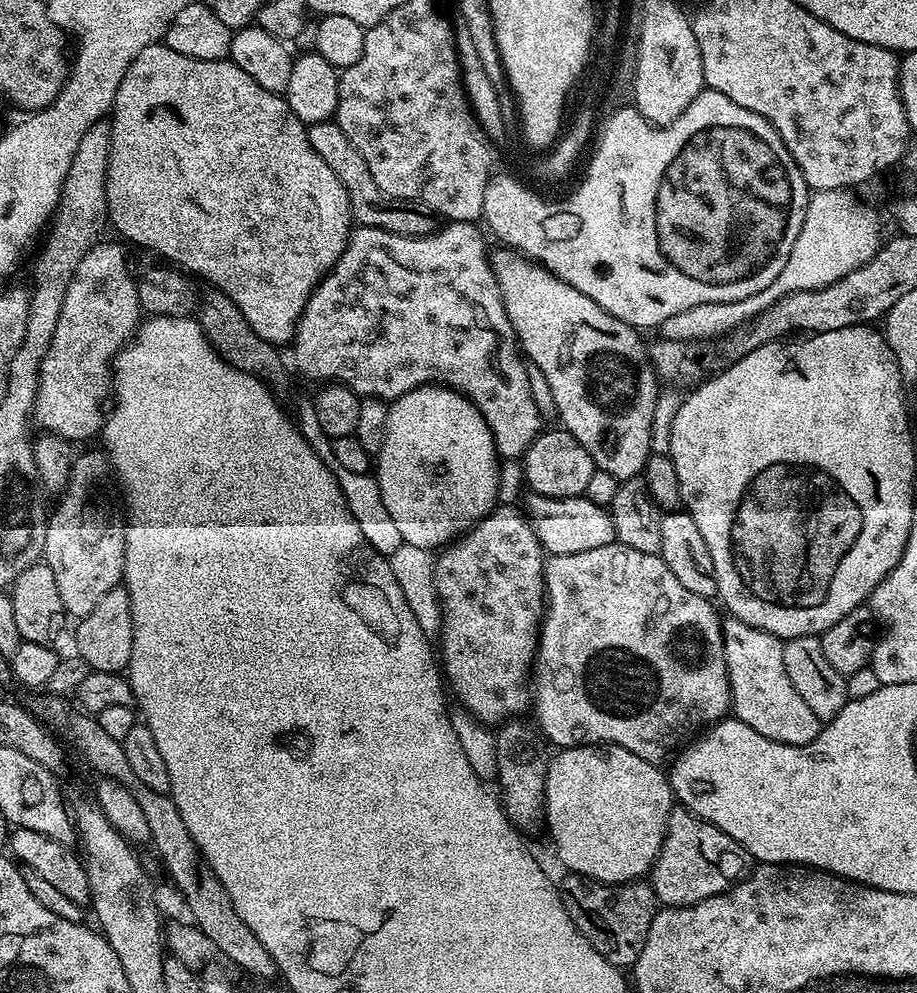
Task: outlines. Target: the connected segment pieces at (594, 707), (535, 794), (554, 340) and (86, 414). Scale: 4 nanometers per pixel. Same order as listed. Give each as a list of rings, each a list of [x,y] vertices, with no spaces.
[[[617,542],[598,546],[598,550],[582,550],[582,554],[548,556],[544,565],[544,590],[546,611],[540,625],[534,661],[534,712],[536,708],[535,723],[549,745],[557,744],[555,747],[563,750],[578,748],[581,744],[617,744],[630,750],[630,754],[638,754],[638,758],[664,762],[660,760],[667,761],[668,752],[675,753],[693,734],[729,715],[732,695],[724,657],[722,616],[712,609],[712,600],[702,598],[698,594],[690,594],[690,590],[686,590],[686,586],[682,586],[682,582],[674,578],[670,566],[666,566],[659,554],[642,554],[642,550],[630,550],[630,546]]]
[[[509,718],[495,729],[496,780],[504,787],[502,803],[508,821],[521,833],[528,834],[536,820],[544,820],[544,787],[550,756],[543,752],[546,744],[541,733],[531,723],[524,722],[520,718]]]
[[[500,246],[497,249],[497,252],[495,249],[491,253],[490,265],[496,284],[500,288],[500,297],[508,315],[508,323],[518,341],[519,351],[526,357],[527,363],[538,366],[538,370],[542,370],[543,376],[546,377],[546,382],[550,385],[550,394],[554,394],[556,416],[558,420],[564,423],[561,424],[563,431],[568,432],[574,438],[578,438],[578,442],[582,442],[582,446],[586,446],[590,458],[596,463],[599,471],[606,474],[614,474],[614,478],[621,482],[641,475],[648,457],[653,455],[652,423],[654,422],[654,410],[658,403],[658,395],[656,396],[658,377],[653,372],[651,363],[646,355],[646,340],[640,337],[643,335],[626,322],[614,318],[614,314],[602,310],[602,306],[598,306],[598,302],[594,302],[594,298],[586,298],[586,294],[582,294],[580,290],[574,290],[574,286],[570,286],[566,281],[560,280],[553,272],[548,272],[541,268],[539,264],[529,260],[528,257],[521,256],[519,252],[507,246]]]
[[[101,242],[95,244],[86,254],[86,258],[82,258],[82,262],[78,262],[78,270],[74,270],[74,278],[70,282],[70,290],[66,290],[66,302],[62,302],[62,314],[58,314],[58,330],[54,330],[54,342],[50,342],[50,350],[46,350],[46,358],[42,358],[42,366],[40,367],[40,381],[38,382],[38,390],[36,391],[36,407],[34,409],[35,423],[40,423],[45,433],[53,436],[61,436],[62,439],[69,442],[77,442],[76,440],[88,440],[92,435],[99,433],[102,428],[102,415],[100,416],[100,407],[104,404],[104,399],[108,396],[108,376],[110,380],[110,369],[113,367],[114,361],[120,355],[120,351],[126,347],[129,340],[136,335],[137,328],[142,323],[142,309],[140,307],[140,299],[138,298],[138,290],[136,289],[137,277],[132,276],[132,272],[128,269],[128,256],[124,253],[125,245],[107,244]]]

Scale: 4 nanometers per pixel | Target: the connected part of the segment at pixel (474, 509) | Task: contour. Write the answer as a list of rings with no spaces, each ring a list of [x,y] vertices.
[[[425,386],[410,390],[391,401],[388,404],[388,417],[386,418],[386,438],[382,442],[382,450],[374,460],[374,475],[382,490],[382,502],[386,502],[386,510],[390,510],[390,518],[394,518],[405,544],[429,550],[440,550],[463,536],[465,532],[475,528],[479,520],[490,516],[492,509],[497,507],[496,496],[498,497],[500,492],[500,468],[496,460],[498,461],[498,453],[490,426],[482,418],[480,411],[459,392],[453,392],[452,389],[443,386]]]

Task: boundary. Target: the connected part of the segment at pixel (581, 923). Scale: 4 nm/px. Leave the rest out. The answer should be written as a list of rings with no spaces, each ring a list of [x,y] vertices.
[[[564,874],[558,880],[562,906],[566,906],[566,914],[578,926],[590,946],[602,954],[621,970],[631,969],[638,954],[642,954],[642,946],[646,946],[646,934],[650,934],[650,922],[654,922],[658,911],[656,892],[651,883],[643,879],[633,880],[630,884],[603,884],[585,876]]]

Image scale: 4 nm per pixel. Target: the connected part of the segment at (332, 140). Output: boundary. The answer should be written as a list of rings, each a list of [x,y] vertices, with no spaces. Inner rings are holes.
[[[327,120],[309,124],[307,129],[310,146],[318,150],[322,162],[326,162],[326,166],[334,170],[338,182],[346,186],[346,194],[350,198],[352,207],[352,218],[357,225],[365,228],[381,228],[403,236],[431,236],[436,231],[438,217],[425,204],[390,198],[386,190],[379,188],[378,182],[374,182],[374,177],[370,175],[370,166],[366,166],[366,158],[358,154],[358,146],[354,146],[354,142],[350,142],[350,138],[342,134],[342,130],[335,122]]]

